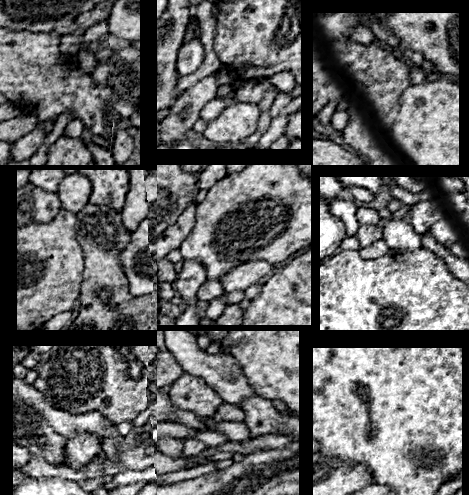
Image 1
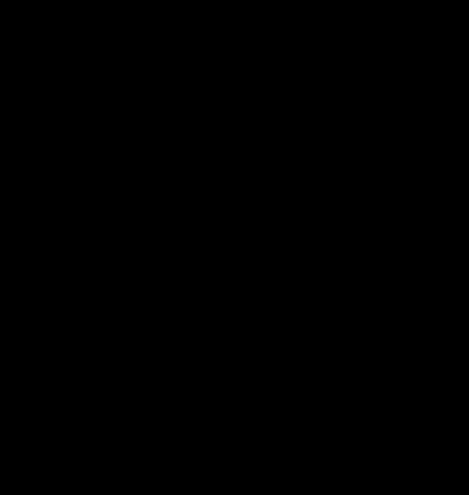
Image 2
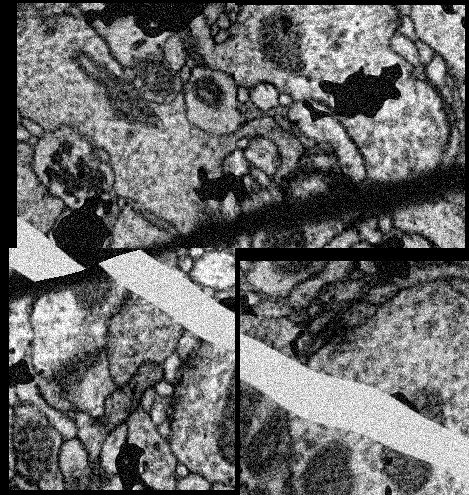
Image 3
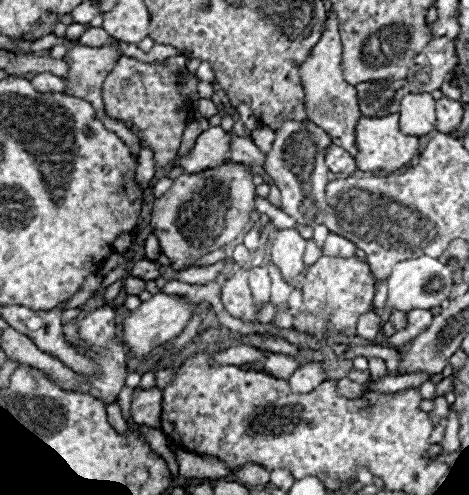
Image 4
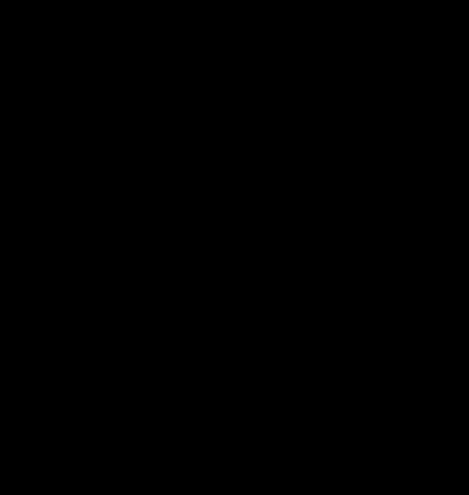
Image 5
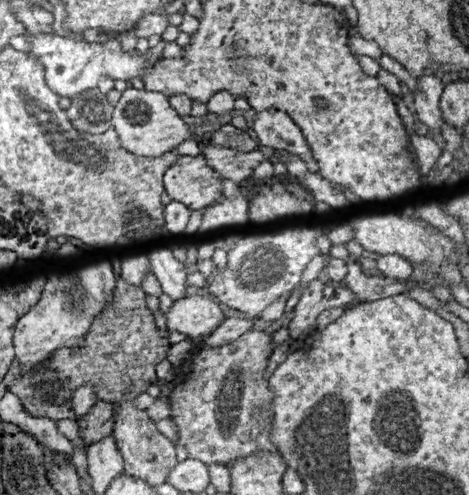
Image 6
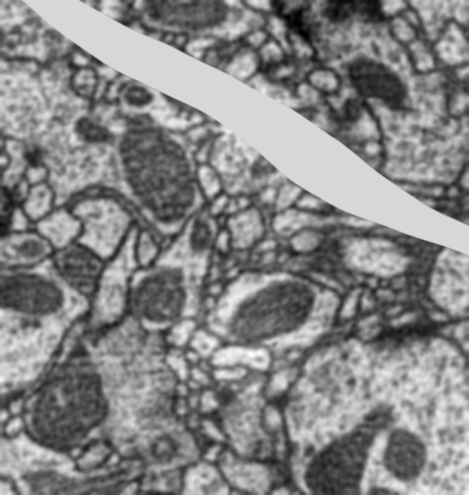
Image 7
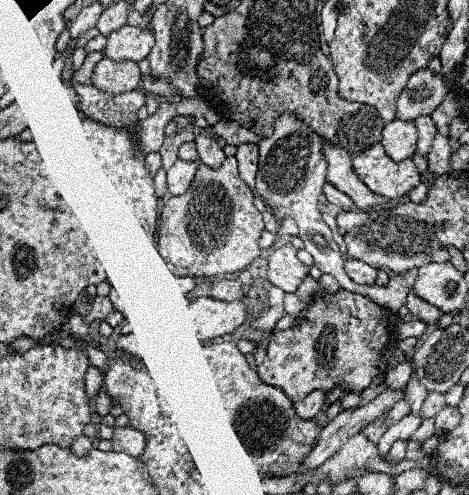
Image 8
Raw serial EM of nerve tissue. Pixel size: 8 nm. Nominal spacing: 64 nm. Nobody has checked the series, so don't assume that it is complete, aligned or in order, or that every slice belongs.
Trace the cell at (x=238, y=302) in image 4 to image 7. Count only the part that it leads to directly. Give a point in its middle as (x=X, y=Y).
(x=308, y=242)

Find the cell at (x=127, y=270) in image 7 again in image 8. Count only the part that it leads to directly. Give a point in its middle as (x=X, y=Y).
(x=342, y=176)

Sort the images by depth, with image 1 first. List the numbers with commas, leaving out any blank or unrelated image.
1, 8, 7, 4, 6, 3

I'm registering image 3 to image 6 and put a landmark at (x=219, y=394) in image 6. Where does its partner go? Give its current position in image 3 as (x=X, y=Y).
(x=226, y=401)

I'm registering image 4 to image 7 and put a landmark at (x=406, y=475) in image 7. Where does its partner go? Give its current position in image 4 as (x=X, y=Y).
(x=0, y=193)

